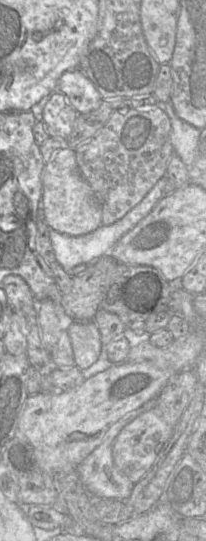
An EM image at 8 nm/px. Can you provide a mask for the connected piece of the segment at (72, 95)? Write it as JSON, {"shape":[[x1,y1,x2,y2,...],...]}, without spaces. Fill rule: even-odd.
{"shape":[[79,68,64,72,57,89,65,95,78,114,97,109,103,99,93,82]]}

